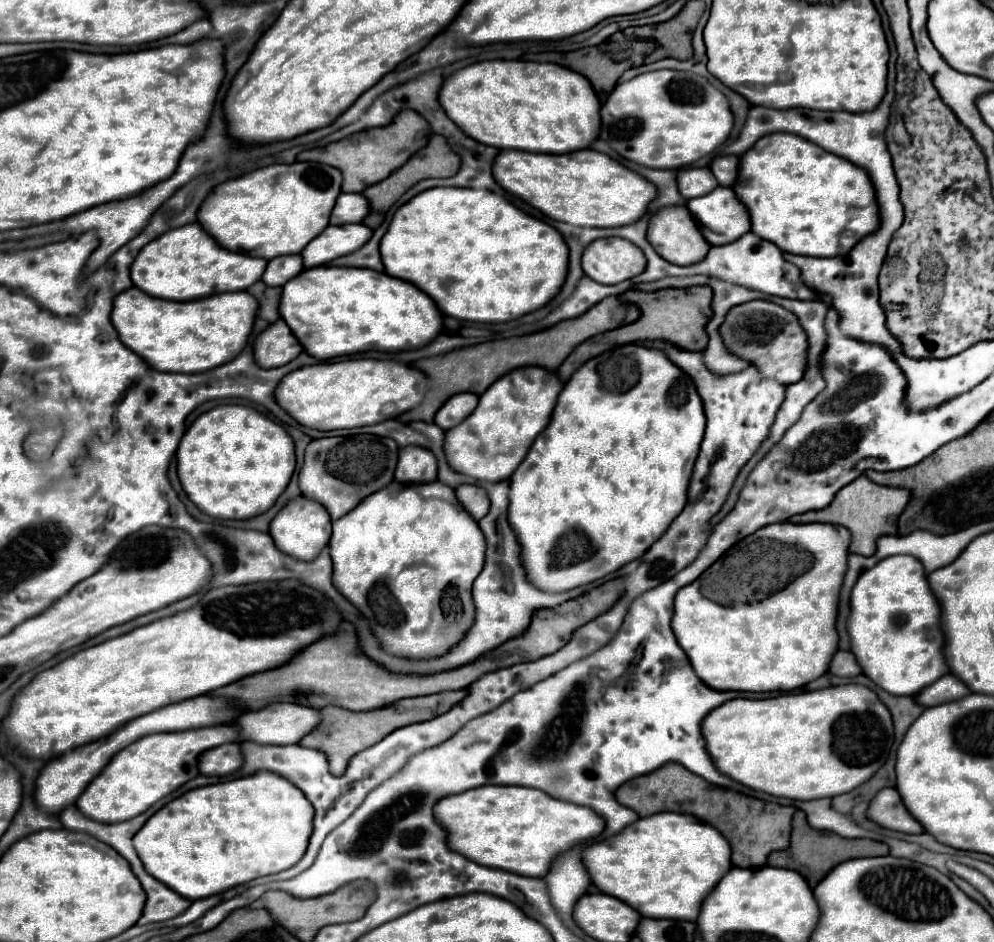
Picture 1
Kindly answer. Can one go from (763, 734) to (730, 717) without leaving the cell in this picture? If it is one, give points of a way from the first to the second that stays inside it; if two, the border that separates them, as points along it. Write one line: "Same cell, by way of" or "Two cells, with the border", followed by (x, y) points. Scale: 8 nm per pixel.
Same cell, by way of (747, 727)

